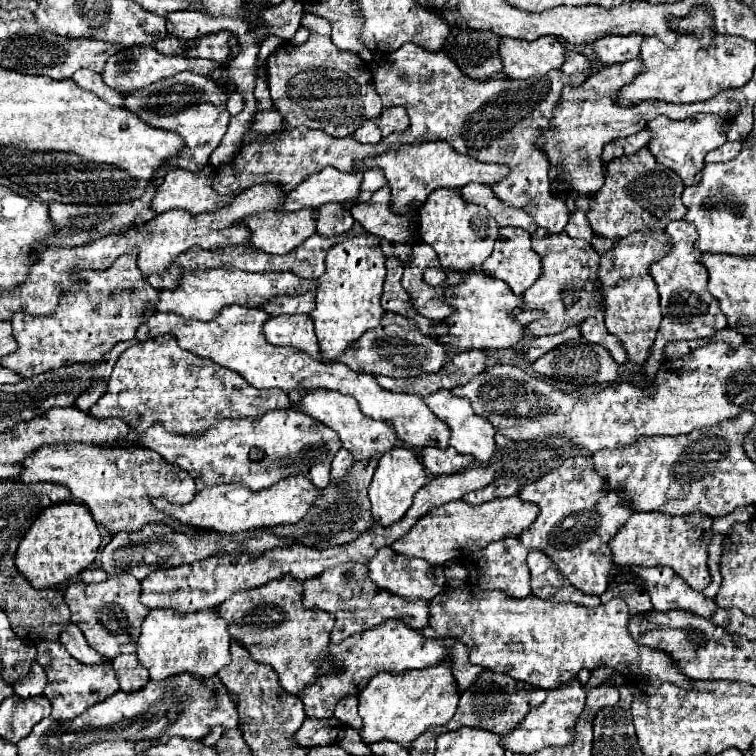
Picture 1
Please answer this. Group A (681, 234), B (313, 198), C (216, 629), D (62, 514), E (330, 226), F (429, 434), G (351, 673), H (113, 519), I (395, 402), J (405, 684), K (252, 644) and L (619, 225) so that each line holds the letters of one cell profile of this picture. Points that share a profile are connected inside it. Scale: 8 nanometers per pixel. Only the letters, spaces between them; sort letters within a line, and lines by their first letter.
A
B
C
D
E
F I
G
H
J
K
L

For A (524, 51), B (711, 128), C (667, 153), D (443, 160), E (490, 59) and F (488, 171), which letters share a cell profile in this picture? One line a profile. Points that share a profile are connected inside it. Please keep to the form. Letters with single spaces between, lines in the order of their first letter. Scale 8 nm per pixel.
A
B C
D F
E

